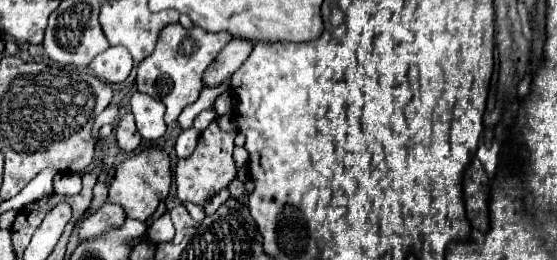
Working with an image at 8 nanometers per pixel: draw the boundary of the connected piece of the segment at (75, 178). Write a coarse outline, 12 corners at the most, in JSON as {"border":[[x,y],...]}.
{"border":[[80,174],[54,176],[56,194],[78,194]]}

